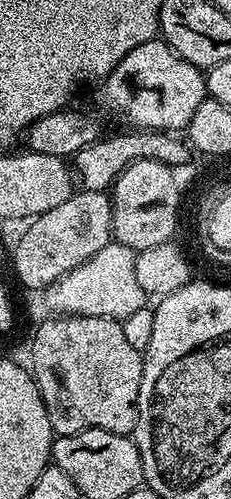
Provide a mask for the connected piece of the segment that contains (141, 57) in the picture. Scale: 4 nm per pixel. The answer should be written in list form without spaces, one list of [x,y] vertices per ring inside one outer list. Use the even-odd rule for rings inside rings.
[[[155,40],[152,42],[145,42],[140,44],[140,48],[132,48],[132,52],[128,52],[128,56],[124,56],[124,60],[120,60],[120,64],[116,64],[116,68],[106,78],[101,79],[100,85],[97,87],[98,98],[111,110],[114,114],[119,114],[124,121],[127,122],[127,127],[133,128],[134,130],[161,130],[163,132],[182,132],[189,127],[192,116],[196,116],[196,108],[200,108],[200,104],[208,96],[206,92],[206,76],[203,71],[199,70],[198,67],[188,64],[188,60],[184,60],[172,47],[161,40]]]

